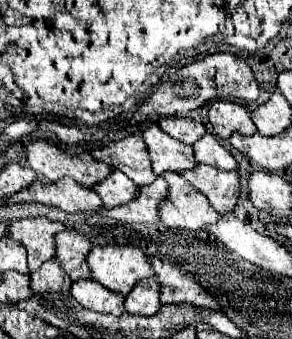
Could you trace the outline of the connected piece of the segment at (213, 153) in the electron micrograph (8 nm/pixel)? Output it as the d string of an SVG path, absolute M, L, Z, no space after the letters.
M205 133L193 145L193 151L195 151L195 157L199 163L213 165L215 169L221 169L221 171L235 171L237 169L235 157L211 133Z

